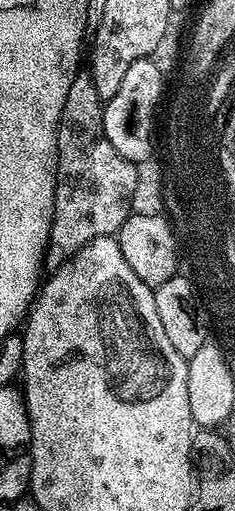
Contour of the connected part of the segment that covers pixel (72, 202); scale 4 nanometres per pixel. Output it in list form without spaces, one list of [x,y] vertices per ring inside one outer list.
[[[77,74],[73,90],[65,94],[65,106],[61,106],[61,118],[57,126],[57,146],[55,147],[55,197],[53,198],[53,218],[47,239],[45,264],[48,269],[60,268],[70,256],[77,254],[90,240],[98,236],[115,236],[120,226],[132,215],[131,199],[139,184],[139,172],[132,161],[121,158],[117,150],[105,138],[103,112],[93,110],[89,74]]]

